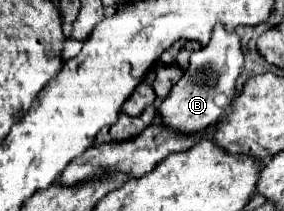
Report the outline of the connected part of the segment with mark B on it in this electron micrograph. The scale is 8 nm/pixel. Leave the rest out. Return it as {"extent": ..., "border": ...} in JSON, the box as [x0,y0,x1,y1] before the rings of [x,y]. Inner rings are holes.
{"extent":[160,25,244,133],"border":[[[216,25],[212,31],[212,39],[200,51],[190,55],[190,67],[184,77],[172,87],[170,95],[160,105],[162,123],[174,131],[196,133],[214,125],[232,105],[236,93],[236,79],[244,69],[244,51],[240,45],[240,35],[236,31],[226,29],[224,25]]]}

